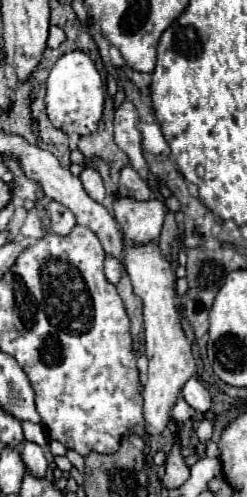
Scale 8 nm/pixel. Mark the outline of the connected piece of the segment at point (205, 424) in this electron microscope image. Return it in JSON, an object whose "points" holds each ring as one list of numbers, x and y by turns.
{"points":[[204,417,196,429,196,434,200,442,205,443,211,440,213,435,213,423,210,419]]}

